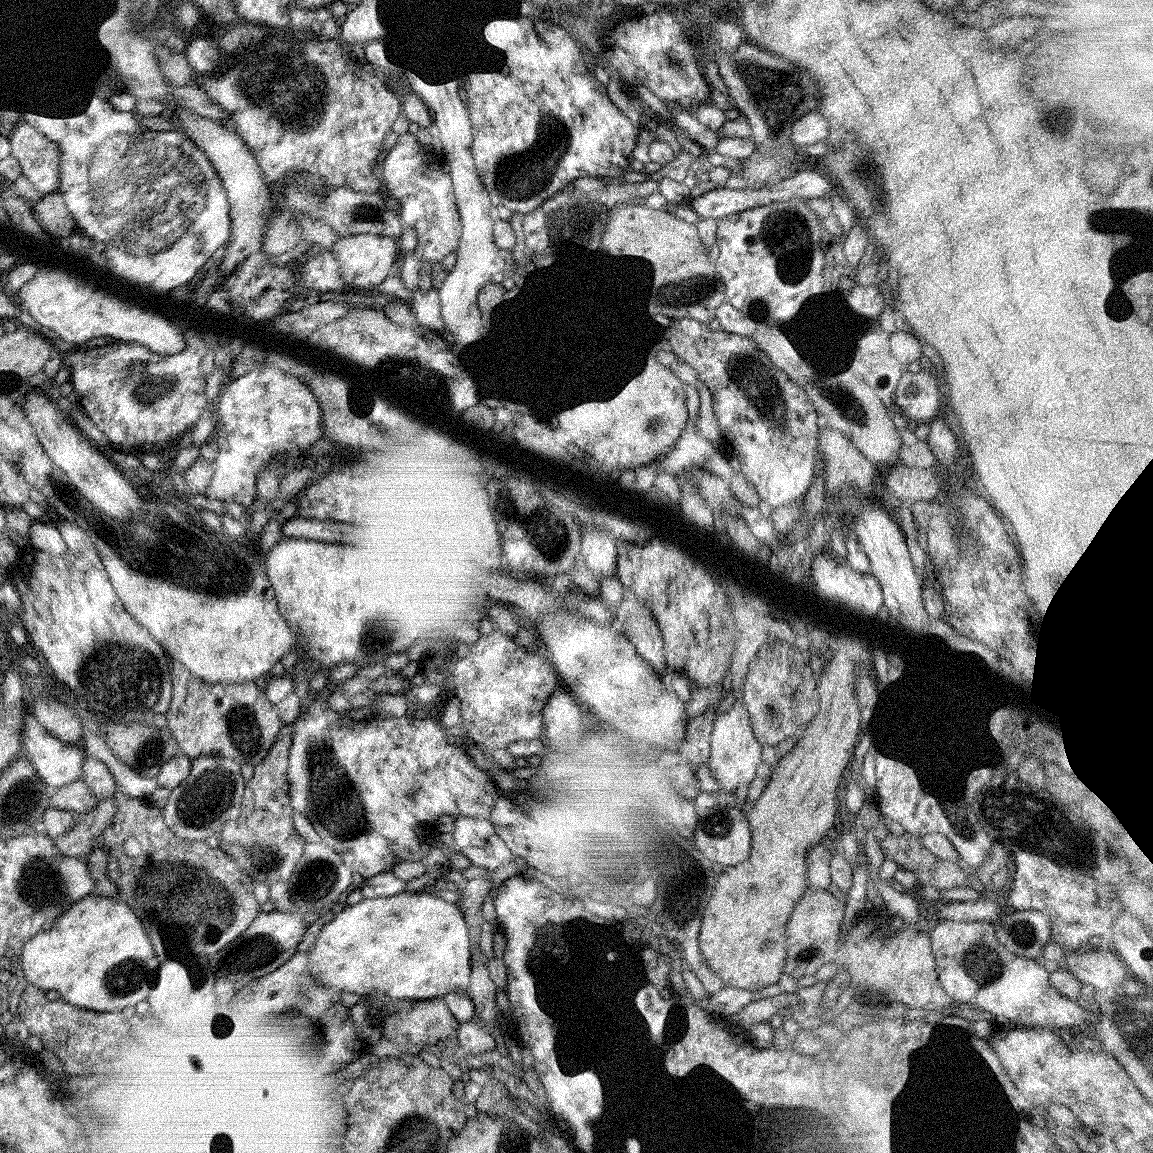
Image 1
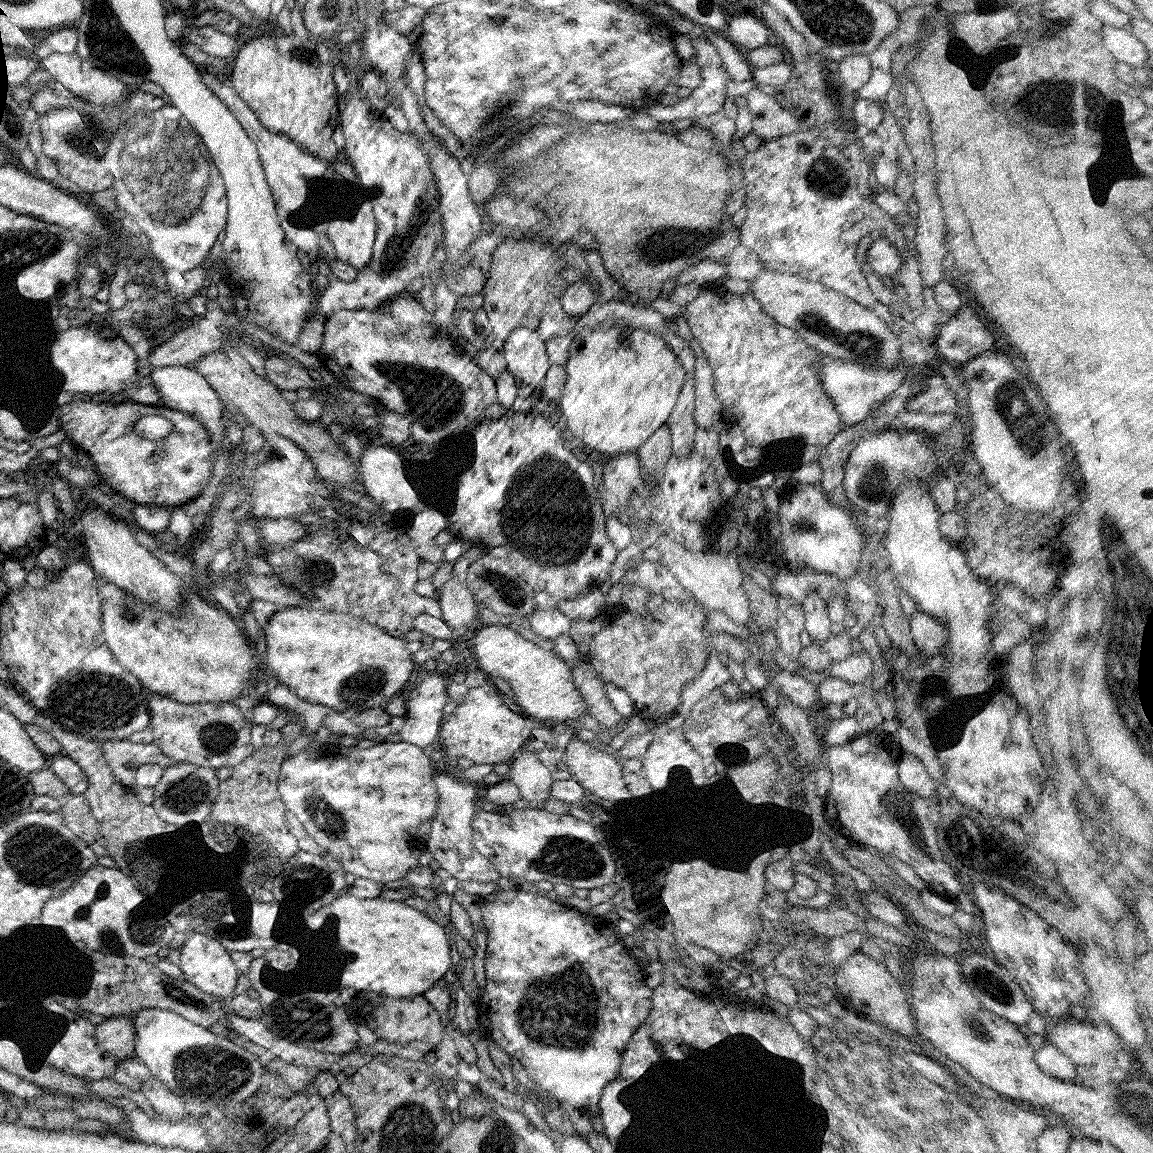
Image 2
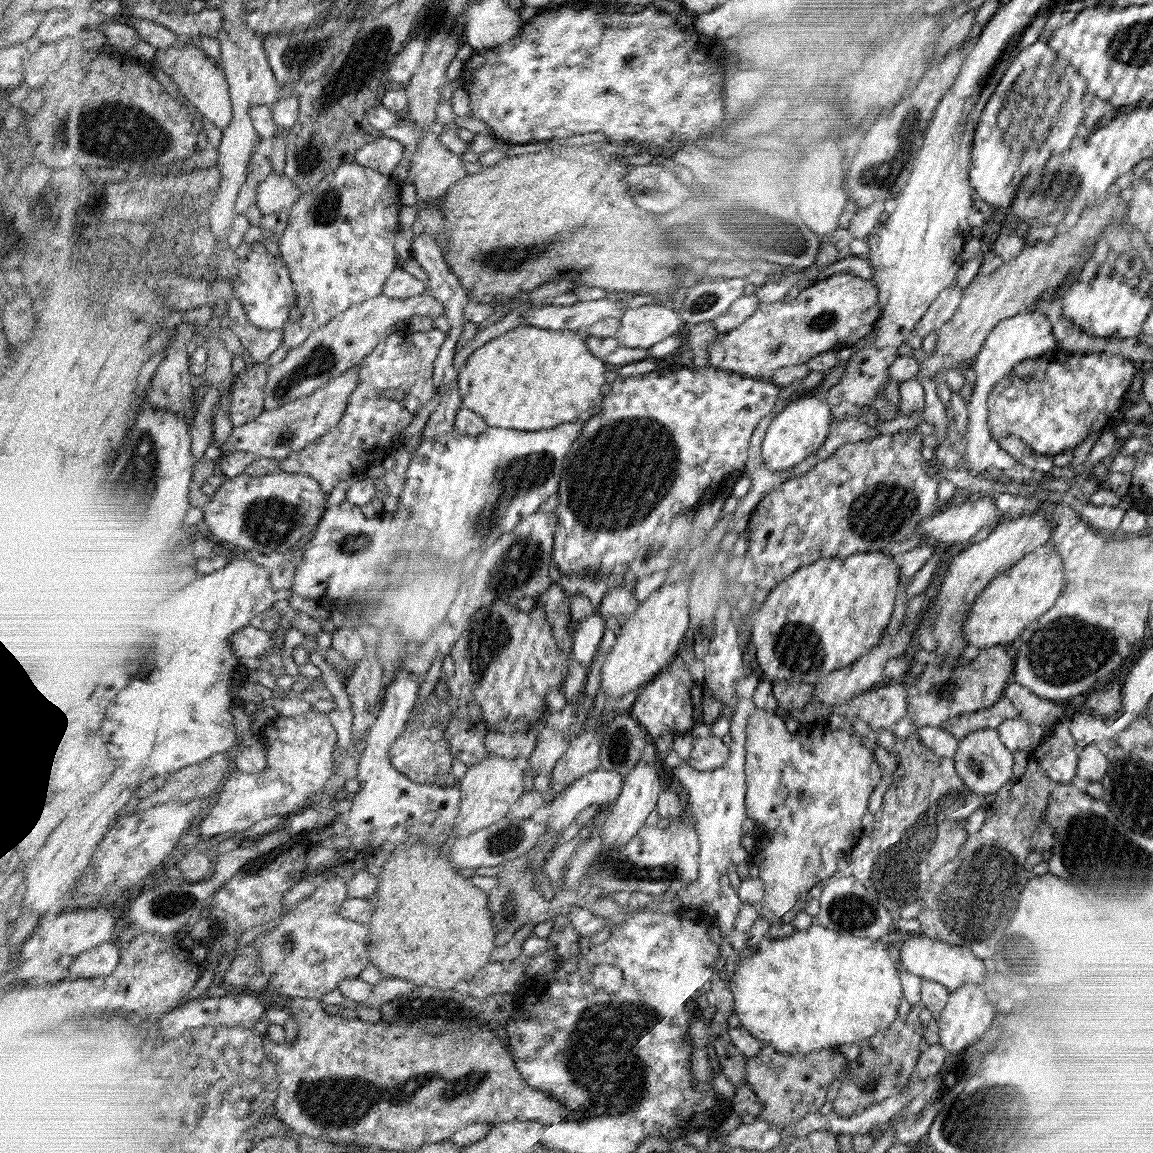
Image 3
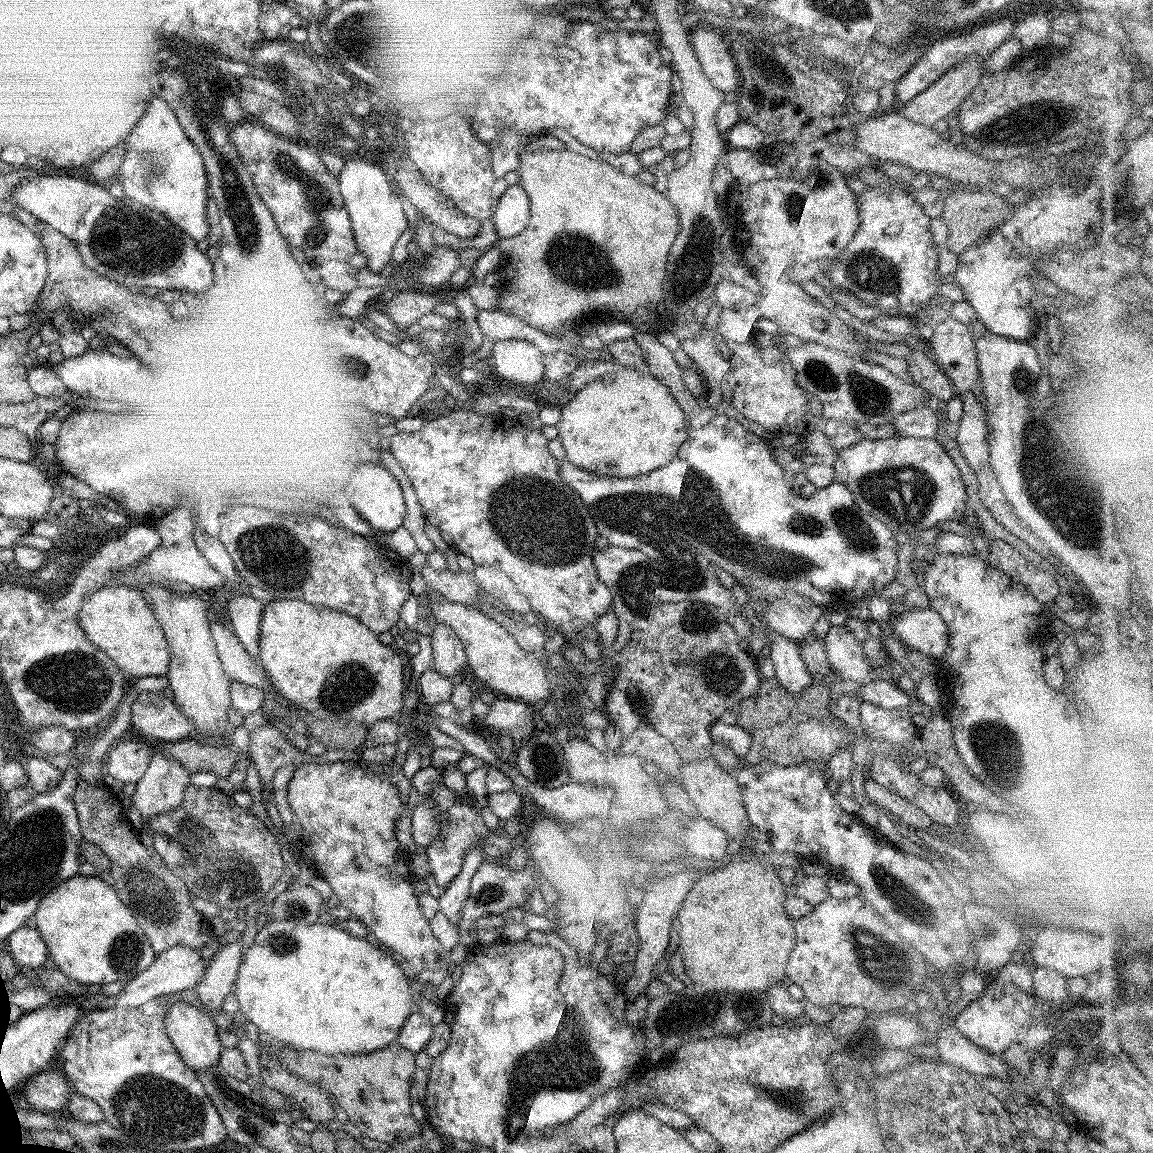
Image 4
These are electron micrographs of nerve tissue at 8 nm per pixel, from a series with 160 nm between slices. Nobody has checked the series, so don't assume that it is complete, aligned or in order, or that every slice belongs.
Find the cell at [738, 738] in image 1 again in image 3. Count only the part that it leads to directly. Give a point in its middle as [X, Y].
[487, 791]

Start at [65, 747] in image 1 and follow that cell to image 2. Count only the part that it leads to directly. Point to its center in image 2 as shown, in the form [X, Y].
[8, 737]

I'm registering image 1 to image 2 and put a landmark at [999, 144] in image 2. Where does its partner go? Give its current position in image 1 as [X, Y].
[987, 165]

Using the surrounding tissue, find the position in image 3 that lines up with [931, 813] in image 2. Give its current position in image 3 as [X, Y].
[220, 772]

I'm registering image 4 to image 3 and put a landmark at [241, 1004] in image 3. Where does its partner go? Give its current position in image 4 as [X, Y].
[909, 1019]

